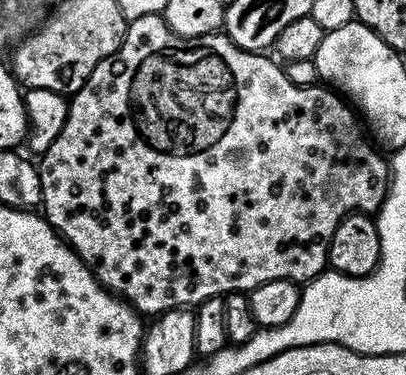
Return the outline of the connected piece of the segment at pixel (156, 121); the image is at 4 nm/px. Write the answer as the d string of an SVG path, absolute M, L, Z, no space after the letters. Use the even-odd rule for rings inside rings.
M157 26L157 38L149 38L149 42L141 42L141 34L125 34L117 53L103 59L95 72L91 72L87 84L68 99L66 123L50 145L53 164L59 164L61 168L57 184L59 196L63 197L58 200L50 194L41 195L42 205L47 206L50 202L45 219L73 247L102 286L124 299L137 314L160 316L167 310L197 308L211 297L248 292L271 280L287 278L290 282L304 284L326 269L330 242L339 223L349 214L376 212L385 203L382 190L349 190L349 184L359 184L349 182L349 178L361 178L357 176L357 170L349 170L349 146L361 144L367 137L353 115L354 107L349 107L349 102L335 89L321 84L300 86L292 83L284 69L280 65L277 67L269 56L265 52L239 48L224 32L181 38L172 34L168 26ZM213 178L237 178L237 190L203 190L203 182L213 182ZM241 182L245 182L249 190L241 190Z

